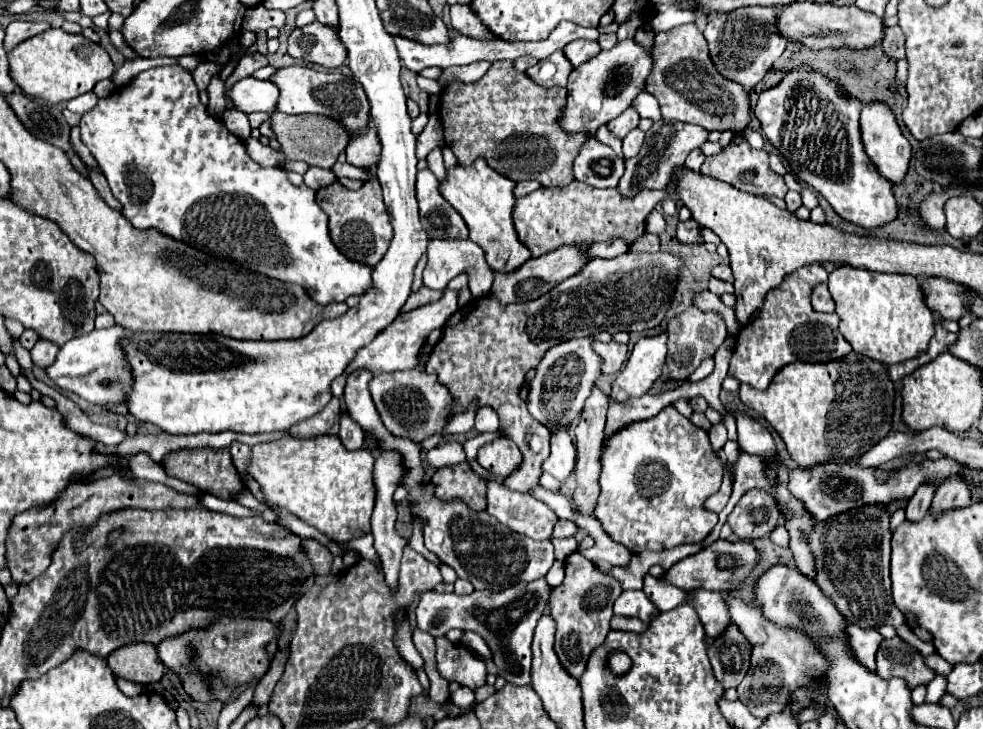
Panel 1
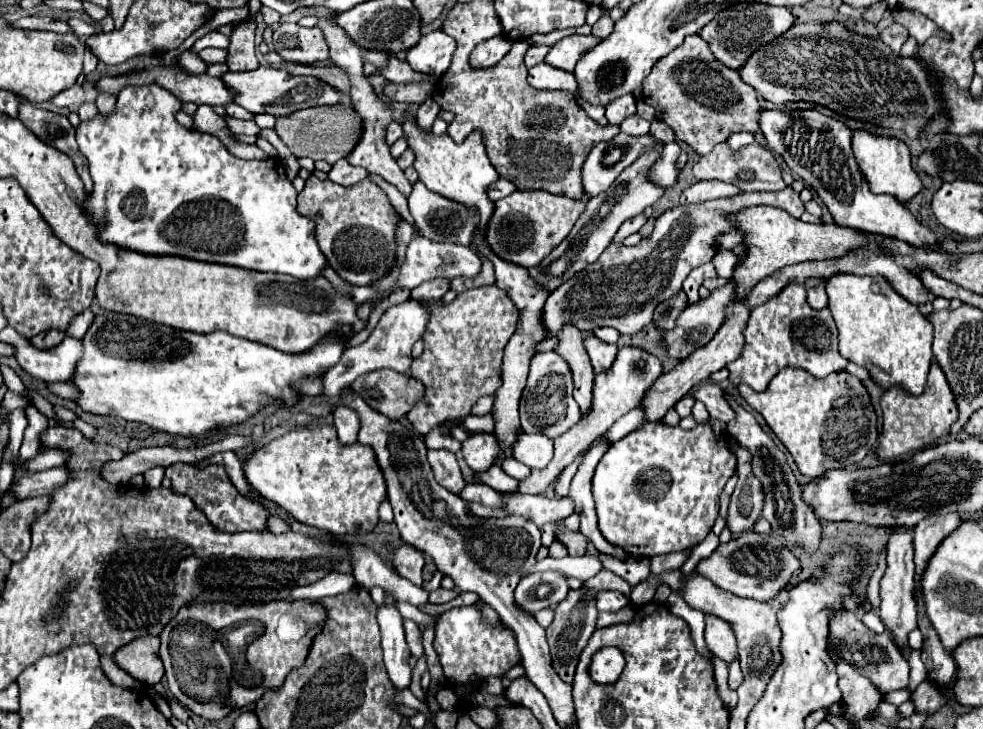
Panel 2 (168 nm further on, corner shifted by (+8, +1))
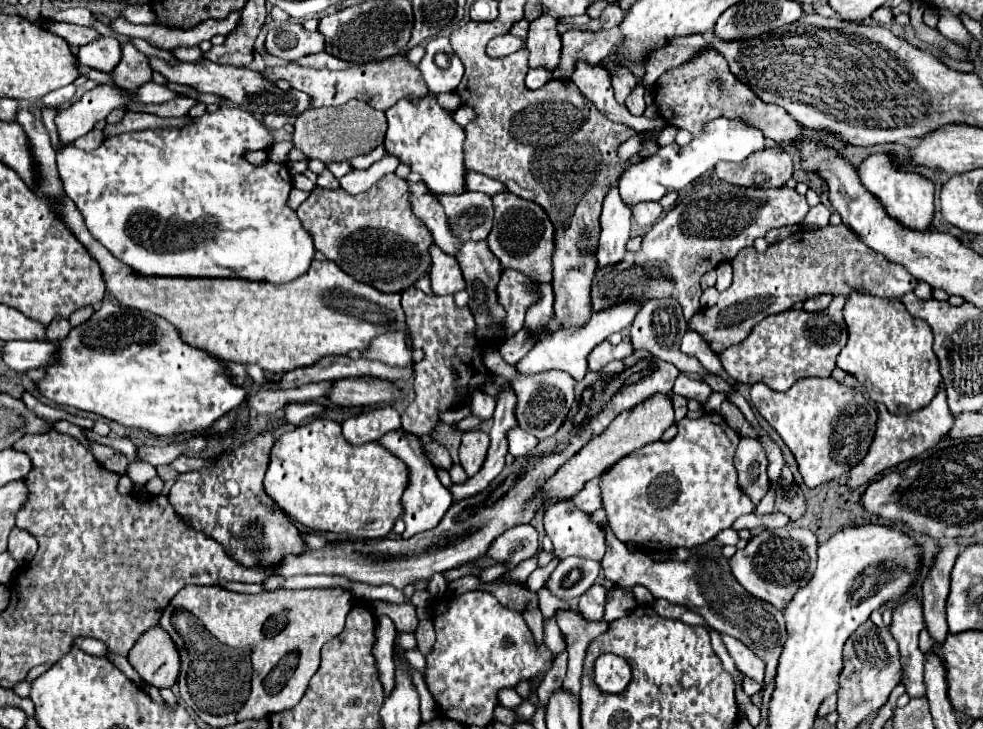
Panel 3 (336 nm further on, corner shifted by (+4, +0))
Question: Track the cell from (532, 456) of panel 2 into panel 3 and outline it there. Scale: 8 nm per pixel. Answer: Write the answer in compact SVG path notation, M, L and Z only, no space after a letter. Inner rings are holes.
M512 428L512 432L508 434L508 452L514 458L528 456L536 446L538 446L538 440L532 434L524 432L522 428Z

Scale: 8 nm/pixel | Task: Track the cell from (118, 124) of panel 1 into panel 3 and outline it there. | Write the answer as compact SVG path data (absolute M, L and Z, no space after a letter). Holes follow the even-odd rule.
M224 106L220 112L214 112L214 116L202 116L194 118L194 122L188 128L182 130L146 130L146 132L126 132L112 138L106 138L96 150L84 152L78 148L64 148L58 152L58 174L64 184L64 192L68 198L74 200L78 210L84 216L84 222L90 230L90 234L102 242L118 260L128 264L132 270L146 274L146 276L204 276L204 278L248 278L248 280L268 280L268 282L290 282L298 276L302 276L312 260L314 260L314 244L312 236L302 228L296 212L288 206L288 196L292 190L292 178L286 164L278 164L272 160L266 160L260 166L250 164L244 160L244 152L250 150L265 150L273 146L273 139L269 130L254 118L252 112L236 108L236 106Z

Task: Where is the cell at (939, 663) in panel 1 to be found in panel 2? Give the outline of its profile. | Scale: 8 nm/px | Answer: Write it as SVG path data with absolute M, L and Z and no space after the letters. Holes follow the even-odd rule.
M912 651L910 657L908 657L908 663L910 663L910 683L908 683L908 689L914 691L918 687L918 683L922 683L926 679L926 667L920 659L920 651Z

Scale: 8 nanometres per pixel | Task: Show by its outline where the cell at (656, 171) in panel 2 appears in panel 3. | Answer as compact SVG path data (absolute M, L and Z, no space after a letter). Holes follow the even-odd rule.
M724 116L714 118L706 124L706 130L698 138L694 138L688 146L682 148L678 144L670 144L670 146L658 148L654 156L638 164L632 164L620 176L620 196L628 206L634 206L638 202L648 202L648 200L660 200L668 192L676 192L692 184L706 170L712 170L718 160L742 162L752 152L758 152L762 148L764 148L764 134L758 128Z

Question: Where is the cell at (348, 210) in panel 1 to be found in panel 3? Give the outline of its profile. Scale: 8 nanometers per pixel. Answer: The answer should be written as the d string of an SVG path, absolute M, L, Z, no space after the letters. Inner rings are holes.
M386 174L368 192L362 192L358 196L350 196L342 188L328 190L316 186L310 196L298 206L298 218L302 226L312 234L316 250L320 250L328 260L336 262L338 268L348 276L380 292L402 292L432 266L428 254L428 240L432 240L432 236L428 228L412 214L406 180L398 178L396 174Z

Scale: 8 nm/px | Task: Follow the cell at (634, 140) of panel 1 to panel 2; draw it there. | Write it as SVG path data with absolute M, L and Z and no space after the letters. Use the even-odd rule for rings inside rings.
M634 113L634 115L630 115L628 119L624 119L624 123L620 125L620 129L622 129L624 133L628 133L628 135L644 135L644 133L648 133L650 123Z

